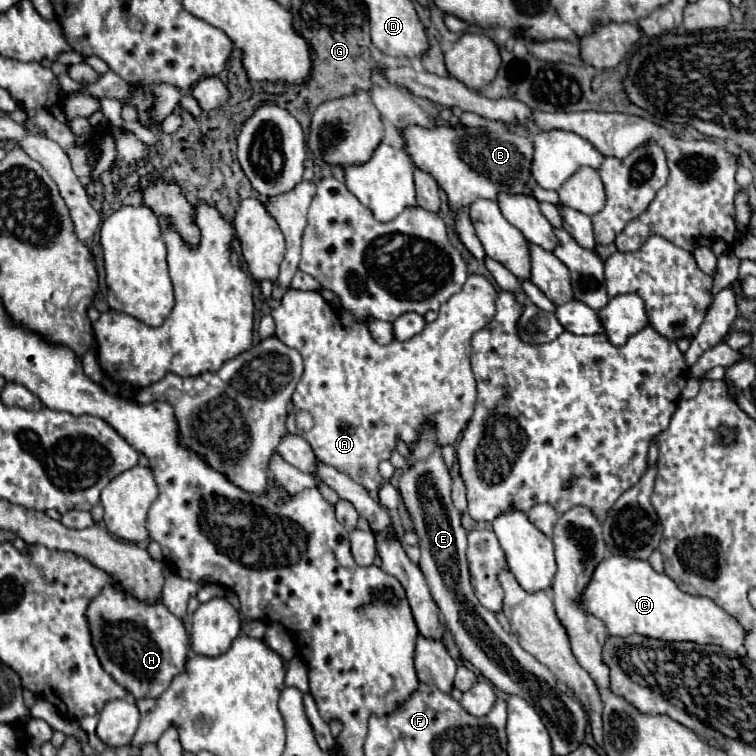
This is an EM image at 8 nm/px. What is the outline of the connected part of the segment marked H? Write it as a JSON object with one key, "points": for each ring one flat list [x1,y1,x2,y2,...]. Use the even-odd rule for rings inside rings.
{"points":[[113,582,89,602,85,610,93,648,105,672,123,686,135,700,159,698,171,680,185,672,189,658,189,634,183,622,161,602,135,598,121,584]]}

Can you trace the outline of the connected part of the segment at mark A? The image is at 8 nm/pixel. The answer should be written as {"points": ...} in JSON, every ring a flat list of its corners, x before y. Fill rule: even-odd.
{"points":[[469,276,463,290,449,298,445,306,441,306,437,320,427,324,421,334,405,342,393,340,391,344,381,346,369,332,369,324,373,322,371,318,357,320,345,308,339,308,335,316,335,306,331,302,325,302,319,292,301,292,289,288,281,298,281,306,271,310,277,328,275,336,289,348,295,348,305,360,305,372,293,392,293,412,287,416,287,432,305,438,323,464,347,474,369,492,379,490,383,480,377,466,381,460,389,460,391,452,397,446,397,440,413,448,421,436,421,428,431,426,439,446,457,442,459,434,473,414,477,396,475,376,469,362,471,336,481,330,493,318,493,314,495,288,483,276],[299,410,307,410,315,418,315,426,309,432,295,428,295,414]]}

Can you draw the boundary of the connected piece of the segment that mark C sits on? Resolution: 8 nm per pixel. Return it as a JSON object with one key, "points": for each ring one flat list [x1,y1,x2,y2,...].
{"points":[[611,556,597,566,593,582,589,582,589,590,585,590,583,604,589,614,597,616,609,628,609,634,617,636,637,632,657,640,717,644,737,652,743,648,747,634,743,626,733,616,725,614,713,600,685,594,667,574,657,574,647,562,625,556]]}

